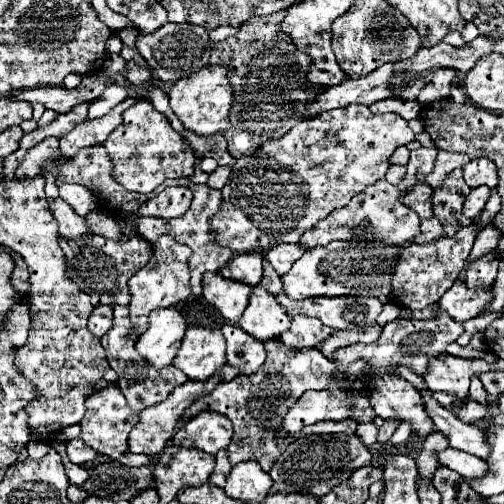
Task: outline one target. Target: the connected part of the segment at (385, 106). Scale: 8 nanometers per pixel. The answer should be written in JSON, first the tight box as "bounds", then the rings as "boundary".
{"bounds":[369,98,421,120],"boundary":[[[387,98],[383,102],[373,102],[369,106],[375,114],[399,114],[401,118],[405,120],[411,120],[411,118],[419,118],[421,114],[421,104],[419,102],[405,102],[405,100],[399,100],[399,98]]]}

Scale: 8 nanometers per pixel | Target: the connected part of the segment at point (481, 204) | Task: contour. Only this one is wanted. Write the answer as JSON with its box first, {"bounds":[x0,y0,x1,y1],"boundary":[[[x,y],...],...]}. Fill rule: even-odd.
{"bounds":[463,186,491,218],"boundary":[[[479,186],[479,188],[473,188],[471,194],[467,196],[465,204],[463,204],[463,214],[469,216],[469,218],[479,218],[479,214],[483,212],[487,200],[489,200],[489,194],[491,190],[487,186]]]}

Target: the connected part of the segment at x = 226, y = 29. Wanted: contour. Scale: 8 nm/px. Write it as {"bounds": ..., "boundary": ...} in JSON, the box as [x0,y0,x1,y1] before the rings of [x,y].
{"bounds":[209,26,237,42],"boundary":[[[219,26],[219,28],[215,28],[215,30],[209,32],[209,38],[213,42],[223,42],[229,36],[235,36],[235,34],[237,34],[237,28],[233,28],[233,26]]]}

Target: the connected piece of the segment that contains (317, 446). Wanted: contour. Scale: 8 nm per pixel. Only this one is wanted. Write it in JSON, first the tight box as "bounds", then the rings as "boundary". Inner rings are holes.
{"bounds":[269,434,371,498],"boundary":[[[327,434],[327,436],[303,436],[287,446],[281,458],[269,470],[273,486],[269,494],[287,492],[287,494],[307,494],[321,498],[331,492],[335,486],[347,482],[357,468],[369,466],[371,454],[361,444],[361,440],[353,434]]]}

